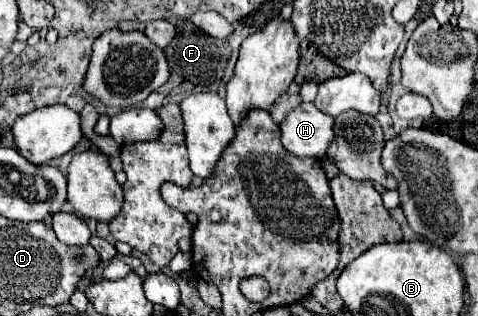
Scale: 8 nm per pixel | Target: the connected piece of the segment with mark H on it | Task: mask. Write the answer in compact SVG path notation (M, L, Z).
M299 104L279 124L281 142L287 152L303 158L325 158L325 152L333 140L333 118L325 116L315 104Z

